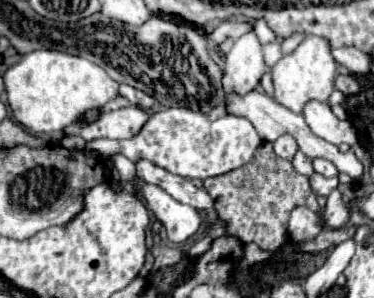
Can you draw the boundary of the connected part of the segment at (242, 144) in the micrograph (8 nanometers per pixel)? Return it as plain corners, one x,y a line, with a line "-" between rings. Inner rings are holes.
166,108
162,112
156,112
150,116
150,120
144,124
142,132
130,140
92,140
86,144
88,152
96,152
102,158
108,158
110,154
124,154
132,162
138,158
148,158
152,164
184,176
184,178
198,178
206,180
210,176
220,176
230,170
236,170
250,162
254,150
260,144
260,136
256,128
250,124
250,120
240,116
220,116
216,120
210,120
200,110
190,108

